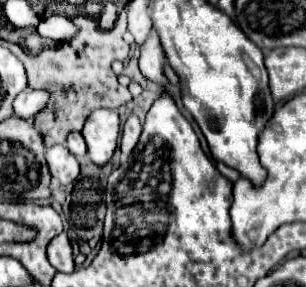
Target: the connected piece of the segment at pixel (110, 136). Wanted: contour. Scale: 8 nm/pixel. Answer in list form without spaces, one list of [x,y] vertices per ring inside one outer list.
[[[95,110],[85,126],[83,126],[83,138],[89,148],[89,156],[97,166],[103,166],[111,160],[115,148],[117,148],[117,138],[121,132],[121,120],[119,114],[113,110]]]

